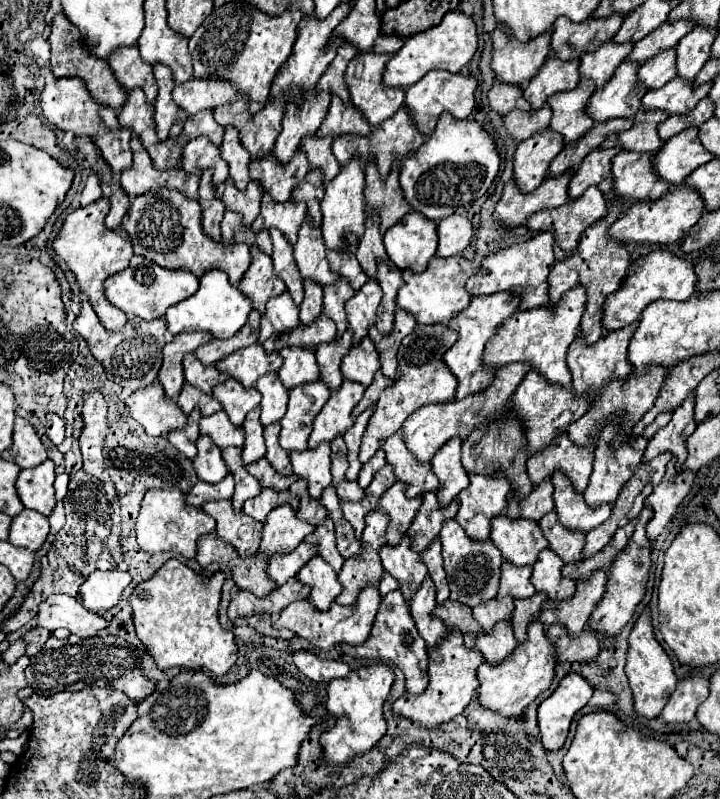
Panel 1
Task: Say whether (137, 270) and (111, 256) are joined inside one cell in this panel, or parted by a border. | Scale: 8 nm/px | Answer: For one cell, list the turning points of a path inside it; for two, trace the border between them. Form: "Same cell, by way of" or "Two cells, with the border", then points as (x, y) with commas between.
Two cells, with the border (129, 318), (123, 311), (114, 307), (106, 299), (104, 285), (110, 277), (127, 269), (131, 258), (135, 254)

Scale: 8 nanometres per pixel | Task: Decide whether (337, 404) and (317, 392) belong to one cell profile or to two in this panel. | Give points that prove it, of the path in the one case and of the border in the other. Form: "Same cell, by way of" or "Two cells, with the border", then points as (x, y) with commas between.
Two cells, with the border (309, 448), (308, 439), (312, 434), (314, 421), (318, 413), (328, 402), (331, 393)

